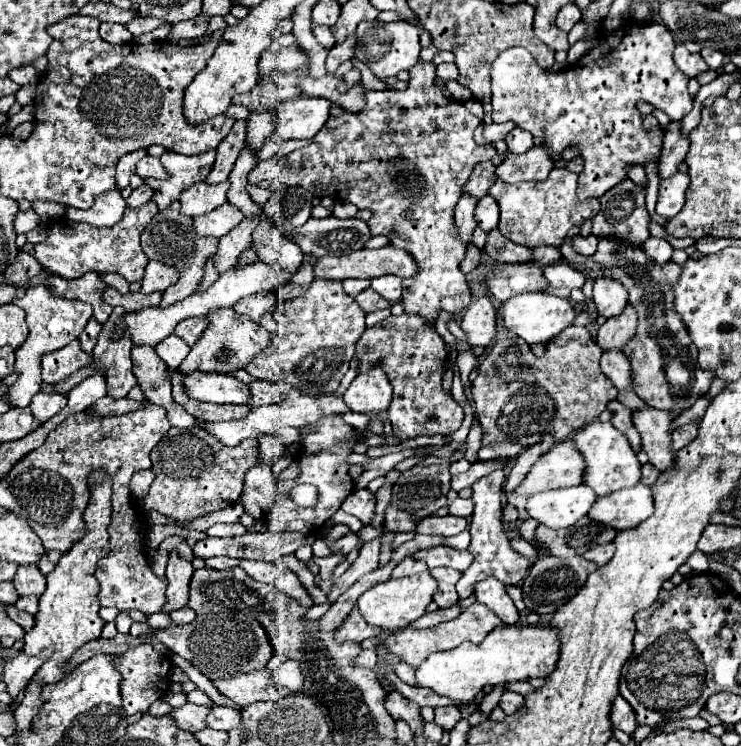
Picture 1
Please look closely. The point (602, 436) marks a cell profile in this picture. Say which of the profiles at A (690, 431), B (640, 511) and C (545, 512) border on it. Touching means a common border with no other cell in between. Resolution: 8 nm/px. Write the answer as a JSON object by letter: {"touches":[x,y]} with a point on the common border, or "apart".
{"A":"apart","B":{"touches":[618,489]},"C":{"touches":[592,488]}}

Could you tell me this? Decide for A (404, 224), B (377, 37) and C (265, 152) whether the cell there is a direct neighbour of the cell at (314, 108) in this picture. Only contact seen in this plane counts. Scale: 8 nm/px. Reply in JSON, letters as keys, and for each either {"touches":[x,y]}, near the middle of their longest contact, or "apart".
{"A":{"touches":[324,125]},"B":"apart","C":{"touches":[274,141]}}

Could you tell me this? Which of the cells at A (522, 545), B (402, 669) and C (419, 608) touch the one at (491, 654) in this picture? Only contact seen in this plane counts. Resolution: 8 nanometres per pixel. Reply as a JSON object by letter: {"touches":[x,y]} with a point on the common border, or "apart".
{"A":"apart","B":{"touches":[413,676]},"C":"apart"}

